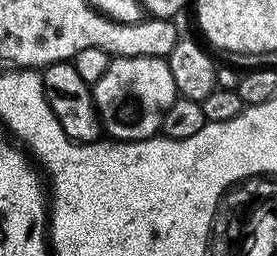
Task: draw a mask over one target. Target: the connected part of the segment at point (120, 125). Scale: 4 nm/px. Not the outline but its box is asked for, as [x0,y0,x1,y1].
[92,55,179,141]

